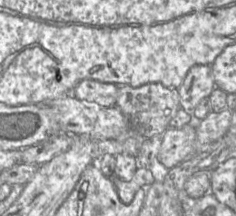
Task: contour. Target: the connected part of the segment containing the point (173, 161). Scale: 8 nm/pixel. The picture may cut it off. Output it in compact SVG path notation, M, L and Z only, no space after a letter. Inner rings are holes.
M194 122L182 128L165 130L158 159L170 169L192 156L196 150L196 122Z

